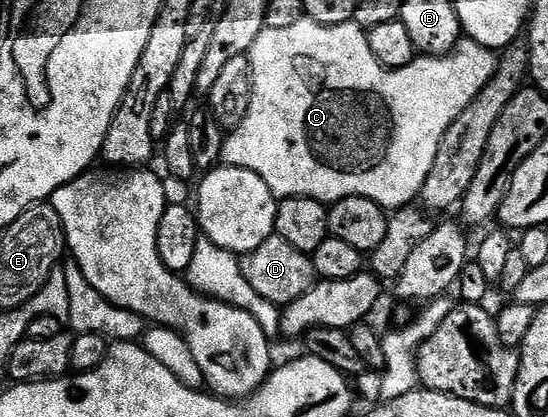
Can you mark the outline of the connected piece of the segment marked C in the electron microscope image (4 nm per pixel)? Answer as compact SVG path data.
M308 17L295 21L295 25L290 25L287 29L266 27L259 33L259 37L255 37L255 45L247 54L253 74L251 105L247 109L247 117L243 117L237 128L225 135L221 163L224 166L235 166L261 175L263 181L270 187L271 193L281 199L303 197L332 205L347 197L367 197L386 209L408 207L420 196L423 181L427 181L427 173L431 173L431 165L435 165L435 153L439 153L439 141L443 141L443 133L451 129L459 113L463 113L467 105L471 105L471 101L475 101L477 94L485 88L487 81L491 81L491 77L497 71L498 61L498 56L490 48L465 37L449 55L417 57L403 69L389 71L383 65L379 65L379 61L375 61L366 28L352 21L329 27Z

